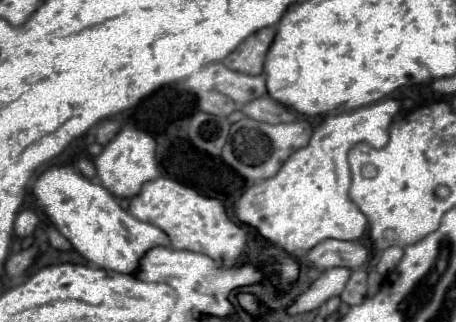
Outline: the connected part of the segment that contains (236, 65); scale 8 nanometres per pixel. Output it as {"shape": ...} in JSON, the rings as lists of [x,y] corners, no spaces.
{"shape":[[[264,27],[256,31],[244,43],[240,43],[240,47],[236,47],[222,63],[232,71],[260,75],[264,69],[264,57],[274,41],[274,35],[276,35],[274,27]]]}

